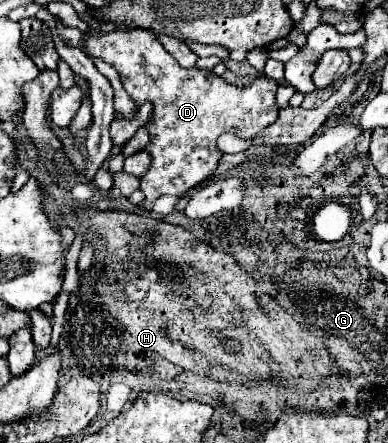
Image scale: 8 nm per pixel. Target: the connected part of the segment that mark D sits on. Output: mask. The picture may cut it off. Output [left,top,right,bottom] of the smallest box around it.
[58,22,278,210]

